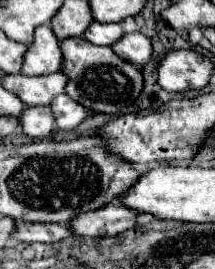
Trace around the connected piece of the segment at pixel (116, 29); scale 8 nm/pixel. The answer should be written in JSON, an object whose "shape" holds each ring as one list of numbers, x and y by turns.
{"shape":[[91,22,91,26,83,34,85,40,97,46,111,46,121,36,123,36,123,30,119,24,99,24,99,22]]}

